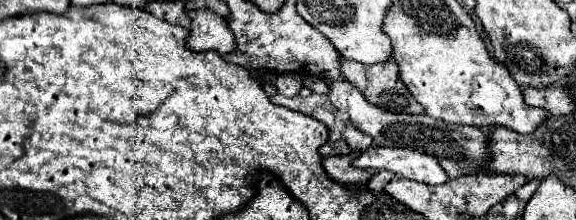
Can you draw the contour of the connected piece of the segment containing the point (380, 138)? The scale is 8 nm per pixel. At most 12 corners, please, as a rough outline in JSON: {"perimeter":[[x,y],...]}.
{"perimeter":[[346,80],[326,84],[374,144],[434,156],[450,178],[484,174],[488,132],[366,102]]}

